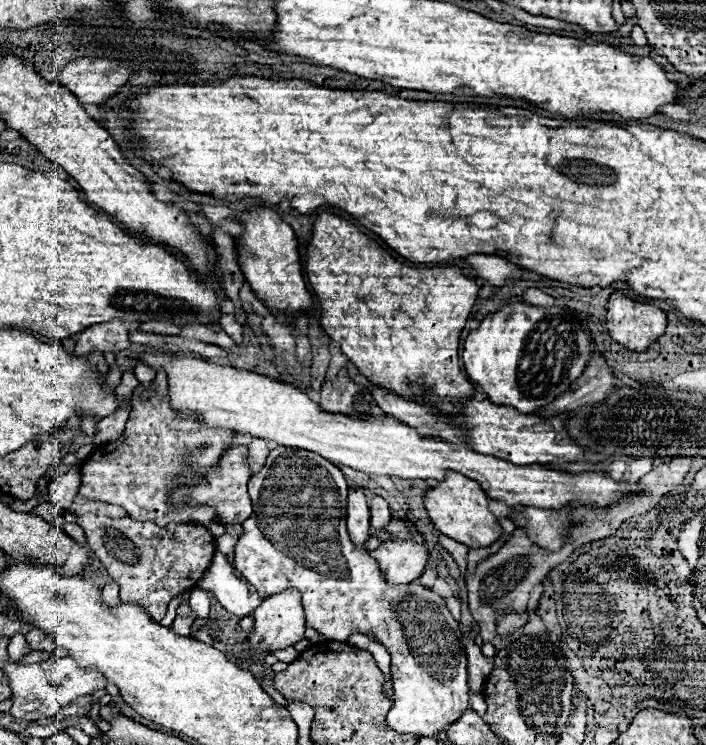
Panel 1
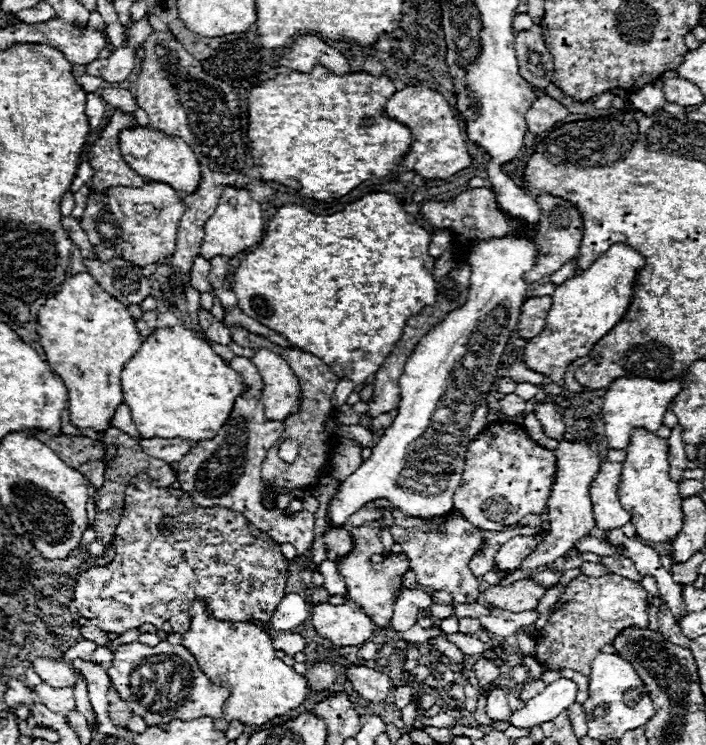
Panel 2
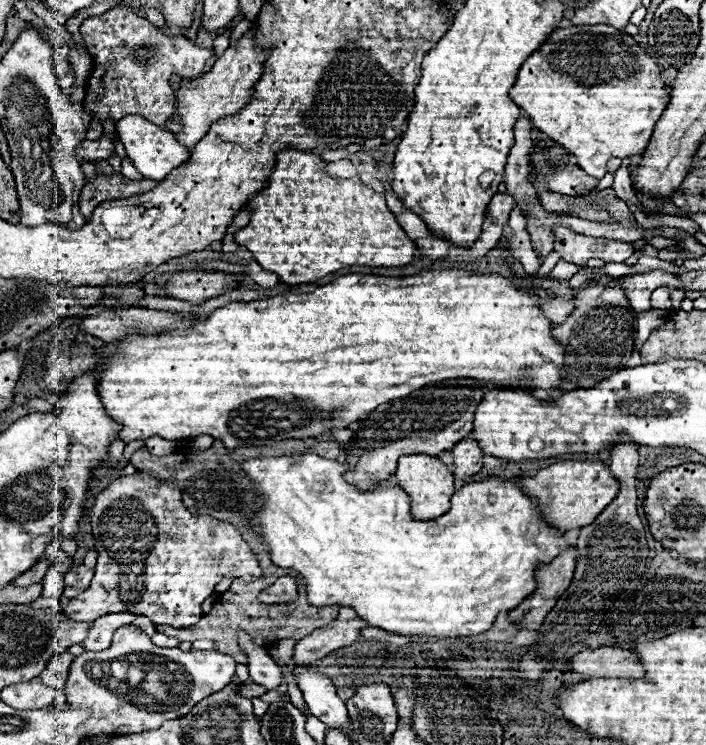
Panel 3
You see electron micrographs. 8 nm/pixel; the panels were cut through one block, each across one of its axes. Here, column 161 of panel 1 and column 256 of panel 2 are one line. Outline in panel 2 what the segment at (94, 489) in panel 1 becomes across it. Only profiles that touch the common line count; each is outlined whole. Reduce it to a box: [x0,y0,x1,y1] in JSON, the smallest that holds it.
[176,356,314,554]

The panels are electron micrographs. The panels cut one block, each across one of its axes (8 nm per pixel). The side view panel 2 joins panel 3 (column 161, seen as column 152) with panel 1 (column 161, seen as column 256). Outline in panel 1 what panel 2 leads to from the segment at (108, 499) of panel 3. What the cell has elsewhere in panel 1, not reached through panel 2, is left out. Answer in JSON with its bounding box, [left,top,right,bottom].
[70,496,214,622]

